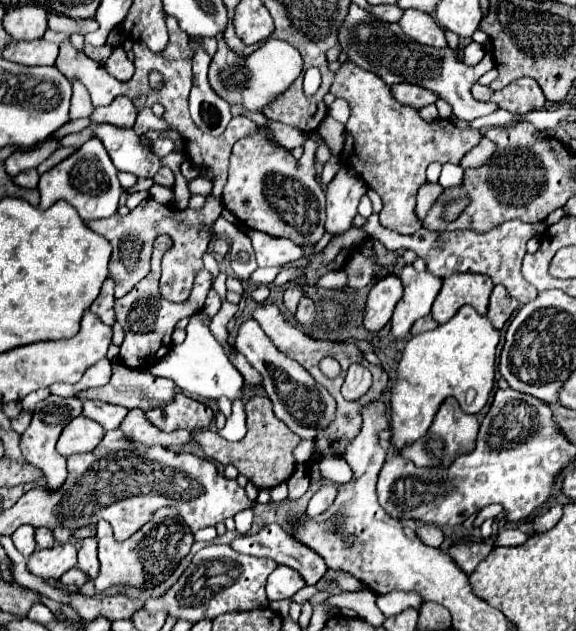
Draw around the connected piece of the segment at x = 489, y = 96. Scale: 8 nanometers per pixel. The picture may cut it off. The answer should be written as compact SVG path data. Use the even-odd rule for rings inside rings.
M518 78L516 82L508 84L506 88L498 90L498 92L476 82L472 86L472 96L476 100L496 102L500 108L514 112L514 114L526 114L530 110L542 108L546 102L544 92L540 90L538 82L532 78Z

